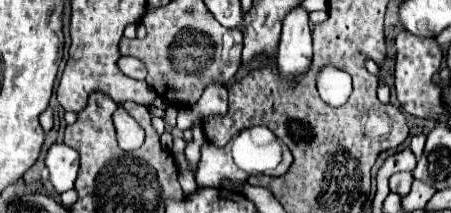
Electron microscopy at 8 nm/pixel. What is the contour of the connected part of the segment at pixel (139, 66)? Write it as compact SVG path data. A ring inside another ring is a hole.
M122 56L118 60L118 68L126 76L130 76L134 80L144 80L146 78L146 66L144 66L144 62L138 60L138 58L134 58L134 56Z

